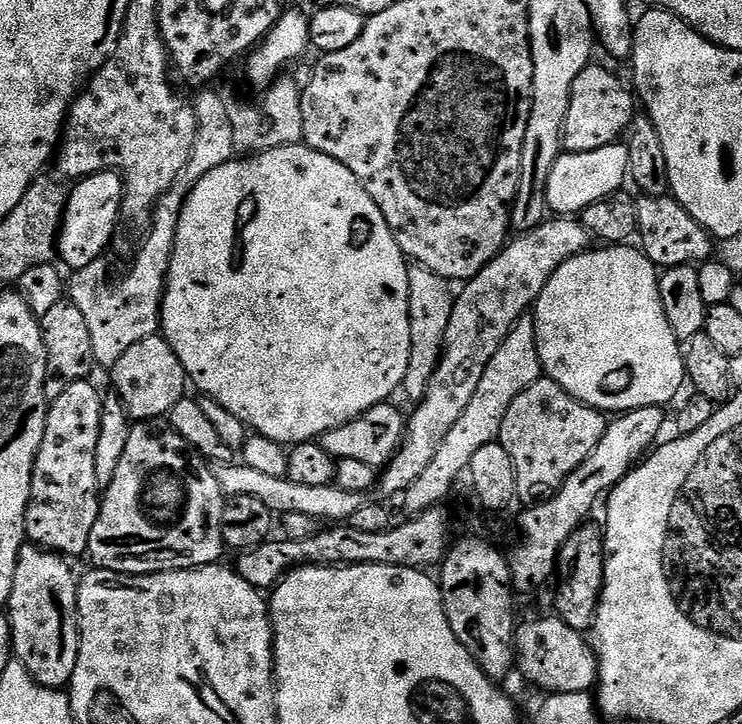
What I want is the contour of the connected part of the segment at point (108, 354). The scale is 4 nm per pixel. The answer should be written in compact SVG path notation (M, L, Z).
M200 90L195 93L196 133L194 134L194 150L190 150L190 158L186 162L182 174L178 174L174 186L170 186L170 190L166 190L166 194L162 194L162 198L158 198L156 208L152 211L152 226L143 237L140 247L136 249L136 255L127 265L127 268L129 267L128 273L121 280L112 281L108 277L108 268L104 265L105 261L99 259L90 262L90 266L75 269L67 277L67 299L72 300L74 306L78 306L78 311L86 317L86 326L90 330L90 342L94 342L96 364L99 367L104 367L104 370L111 370L118 362L118 358L122 358L122 354L126 354L126 350L130 350L130 346L134 346L134 342L142 342L142 338L150 338L161 331L160 305L164 302L164 294L168 286L170 258L174 254L174 238L178 234L178 218L182 214L184 199L190 194L190 190L194 190L194 186L198 182L202 182L202 178L206 178L206 174L210 174L210 170L218 170L218 166L230 162L237 155L228 100L225 97L220 97L216 92L208 91L212 90Z

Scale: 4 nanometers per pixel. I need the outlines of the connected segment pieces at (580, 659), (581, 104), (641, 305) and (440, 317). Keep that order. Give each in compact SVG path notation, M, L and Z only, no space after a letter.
M549 614L549 616L544 616L541 620L528 620L519 625L516 629L516 635L514 637L514 664L518 669L520 668L520 672L525 676L526 679L529 680L530 683L533 684L536 688L541 688L544 691L544 694L574 694L575 692L586 692L591 693L593 691L594 685L598 680L598 661L596 659L596 653L594 651L593 645L591 643L588 644L586 641L585 633L576 632L570 626L566 626L566 622L562 622L560 617L555 614Z
M596 62L589 63L588 67L582 70L582 74L578 74L578 78L574 78L574 86L570 90L570 106L566 110L566 118L564 119L563 151L599 153L599 148L610 147L620 135L621 139L631 129L632 121L637 112L638 104L629 85L627 88L610 69L599 68Z
M596 246L564 263L552 275L550 282L546 282L546 290L542 290L534 305L537 352L543 375L558 386L562 386L562 390L566 390L574 399L588 404L591 408L598 408L605 414L623 414L646 406L655 408L668 406L668 403L679 394L680 387L685 387L686 373L682 344L677 340L674 330L670 330L670 322L666 322L664 309L666 296L665 293L660 293L660 280L656 275L658 275L656 265L652 264L650 258L636 246Z
M412 262L408 266L408 309L410 310L410 362L402 385L402 396L411 402L419 402L434 378L434 370L440 361L446 338L446 326L450 326L450 314L454 288L434 270Z

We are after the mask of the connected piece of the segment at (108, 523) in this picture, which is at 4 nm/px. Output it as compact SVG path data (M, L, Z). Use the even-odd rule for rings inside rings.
M160 422L133 423L130 438L126 438L126 450L122 454L122 462L118 462L118 470L114 470L114 478L103 489L100 513L94 526L90 529L87 559L92 559L96 568L121 572L127 576L153 576L155 572L177 572L183 568L201 568L207 564L215 564L221 559L220 555L226 548L226 542L222 538L222 530L220 529L220 515L225 503L224 491L218 486L215 471L210 467L209 461L205 460L195 448L190 447L171 426L165 426Z

